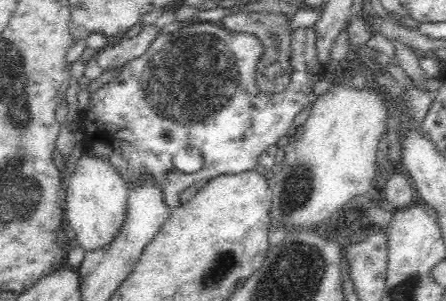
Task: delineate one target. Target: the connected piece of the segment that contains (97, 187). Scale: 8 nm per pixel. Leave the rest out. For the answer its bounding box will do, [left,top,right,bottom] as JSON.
[65,151,127,253]

